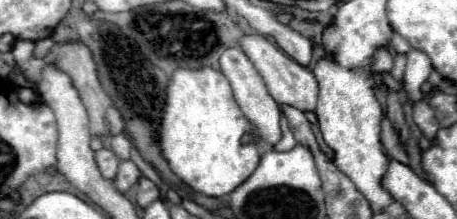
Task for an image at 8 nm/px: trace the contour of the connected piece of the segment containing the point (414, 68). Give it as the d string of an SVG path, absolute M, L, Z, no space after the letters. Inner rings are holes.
M411 49L407 53L407 67L405 67L403 85L405 85L405 91L413 103L419 103L423 99L421 85L427 81L431 71L433 71L433 65L423 51Z

